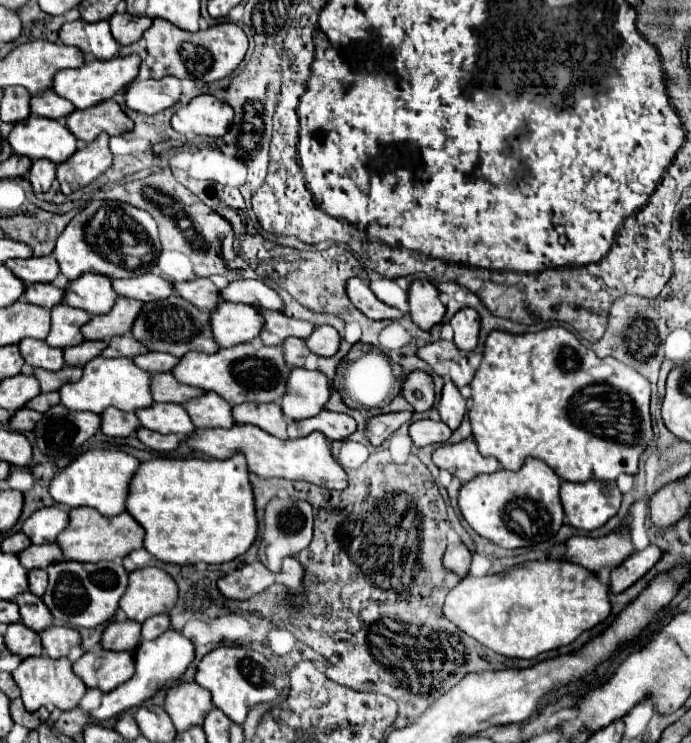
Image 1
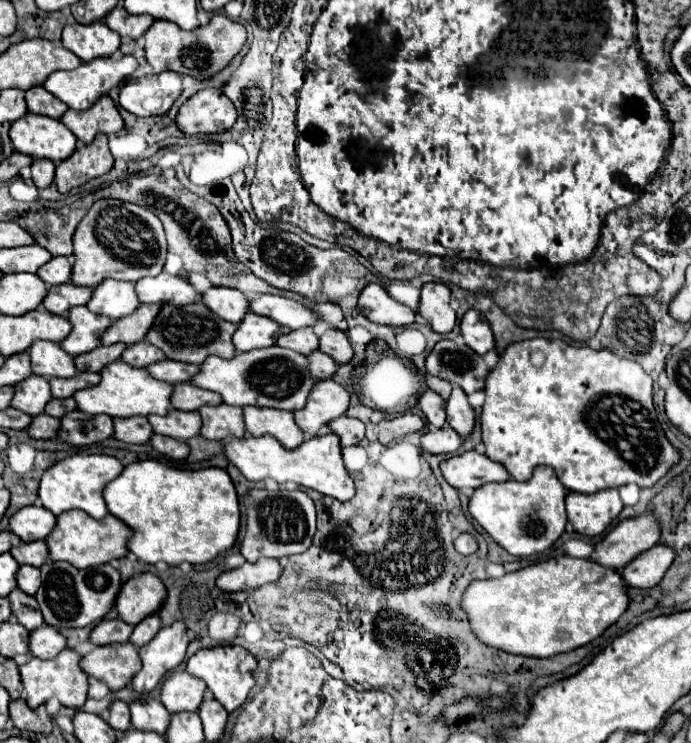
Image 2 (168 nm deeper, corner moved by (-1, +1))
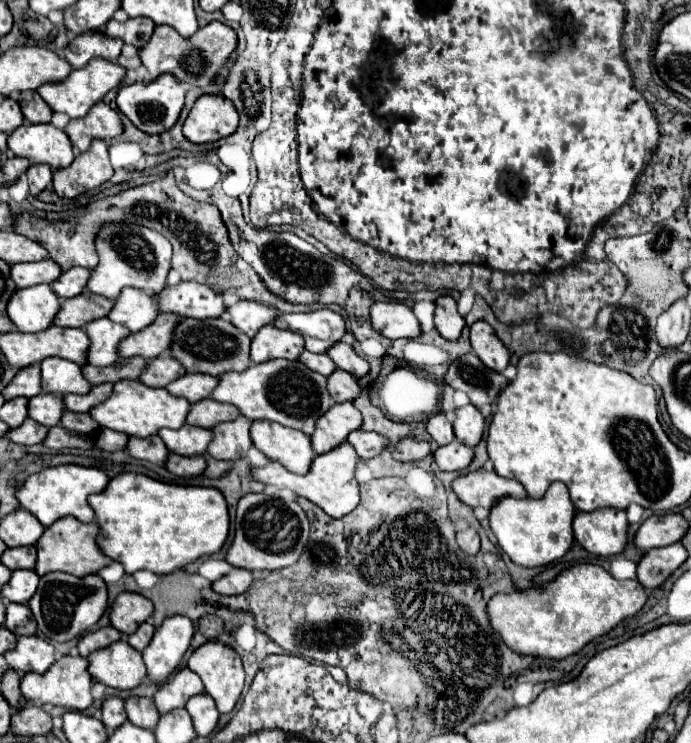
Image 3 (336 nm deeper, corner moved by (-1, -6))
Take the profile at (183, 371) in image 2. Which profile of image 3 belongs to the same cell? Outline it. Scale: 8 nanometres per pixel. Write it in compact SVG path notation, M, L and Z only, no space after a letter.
M184 374L182 378L174 380L172 384L166 386L166 390L174 396L182 396L188 398L188 402L196 404L204 398L212 396L212 390L216 388L218 380L212 376L204 376L204 374Z

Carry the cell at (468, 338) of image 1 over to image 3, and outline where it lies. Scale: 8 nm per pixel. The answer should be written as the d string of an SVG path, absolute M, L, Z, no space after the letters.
M474 322L470 326L470 342L474 354L492 370L502 372L510 362L510 352L500 344L500 338L496 332L492 332L492 326L488 322Z

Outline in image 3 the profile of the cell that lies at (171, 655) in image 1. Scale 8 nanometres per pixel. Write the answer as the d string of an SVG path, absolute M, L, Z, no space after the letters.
M172 616L156 628L156 636L142 656L152 682L164 682L180 664L194 636L194 624L186 616Z

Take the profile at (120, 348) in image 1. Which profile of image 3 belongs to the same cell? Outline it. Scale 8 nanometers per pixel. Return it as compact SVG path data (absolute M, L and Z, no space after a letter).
M166 354L166 356L154 358L148 364L148 368L140 376L140 382L144 382L146 386L152 386L152 388L164 388L180 376L184 376L184 366Z

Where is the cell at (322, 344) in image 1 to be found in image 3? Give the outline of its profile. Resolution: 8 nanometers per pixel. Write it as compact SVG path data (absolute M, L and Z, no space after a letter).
M346 342L334 344L334 346L328 350L328 356L334 360L336 368L346 370L346 372L350 372L350 374L356 376L356 378L362 378L362 376L366 376L366 374L370 372L370 364L368 364L364 358L360 358L360 356L354 352L354 348L348 346Z

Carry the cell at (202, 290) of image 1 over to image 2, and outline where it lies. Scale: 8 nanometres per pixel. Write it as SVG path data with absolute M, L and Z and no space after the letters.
M210 287L200 293L200 301L208 305L218 317L230 323L240 323L242 317L248 313L248 299L230 287Z

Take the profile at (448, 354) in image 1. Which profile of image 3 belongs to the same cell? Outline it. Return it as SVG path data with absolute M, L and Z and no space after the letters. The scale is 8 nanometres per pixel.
M466 354L452 362L444 382L454 390L462 390L478 408L484 404L494 404L508 384L502 374L486 368L474 354Z

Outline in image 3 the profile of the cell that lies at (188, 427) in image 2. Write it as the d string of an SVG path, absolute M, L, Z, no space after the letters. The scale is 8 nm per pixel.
M184 424L178 430L160 430L160 438L170 452L176 452L180 456L202 456L212 442L212 432Z

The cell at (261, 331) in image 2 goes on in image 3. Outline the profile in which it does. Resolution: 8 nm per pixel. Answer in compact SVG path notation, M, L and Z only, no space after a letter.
M264 326L252 340L250 358L254 364L276 358L298 360L302 350L304 350L304 338L300 334L290 330L280 330L276 326Z

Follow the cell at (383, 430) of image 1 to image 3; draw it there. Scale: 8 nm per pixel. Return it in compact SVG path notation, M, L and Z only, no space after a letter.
M410 438L402 440L392 450L392 456L398 462L418 462L418 460L426 458L428 454L430 454L430 444L428 442L418 442L418 440L410 440Z

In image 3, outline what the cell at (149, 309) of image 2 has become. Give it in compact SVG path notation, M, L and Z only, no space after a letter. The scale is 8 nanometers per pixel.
M160 314L154 324L124 338L120 344L120 356L142 356L146 360L154 360L156 356L164 354L172 346L172 328L176 328L180 320L182 316L178 314Z

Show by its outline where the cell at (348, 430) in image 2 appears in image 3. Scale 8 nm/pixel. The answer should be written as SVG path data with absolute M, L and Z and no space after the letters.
M354 430L348 436L348 442L356 448L360 458L364 458L364 460L374 458L374 456L382 454L386 448L390 448L390 440L386 436L376 434L376 432L366 432L366 430Z

